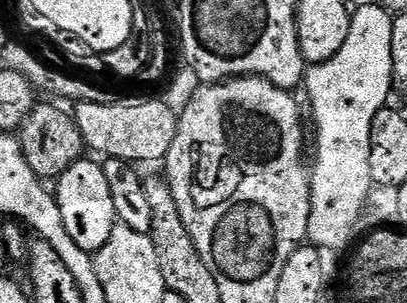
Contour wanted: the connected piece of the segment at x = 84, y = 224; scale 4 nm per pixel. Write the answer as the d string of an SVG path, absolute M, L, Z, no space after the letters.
M83 157L59 176L55 186L59 210L63 213L63 224L75 244L90 253L103 249L103 245L107 245L107 237L111 237L111 229L115 229L119 222L115 201L111 201L111 189L107 189L104 166L100 162L92 163L89 157Z

